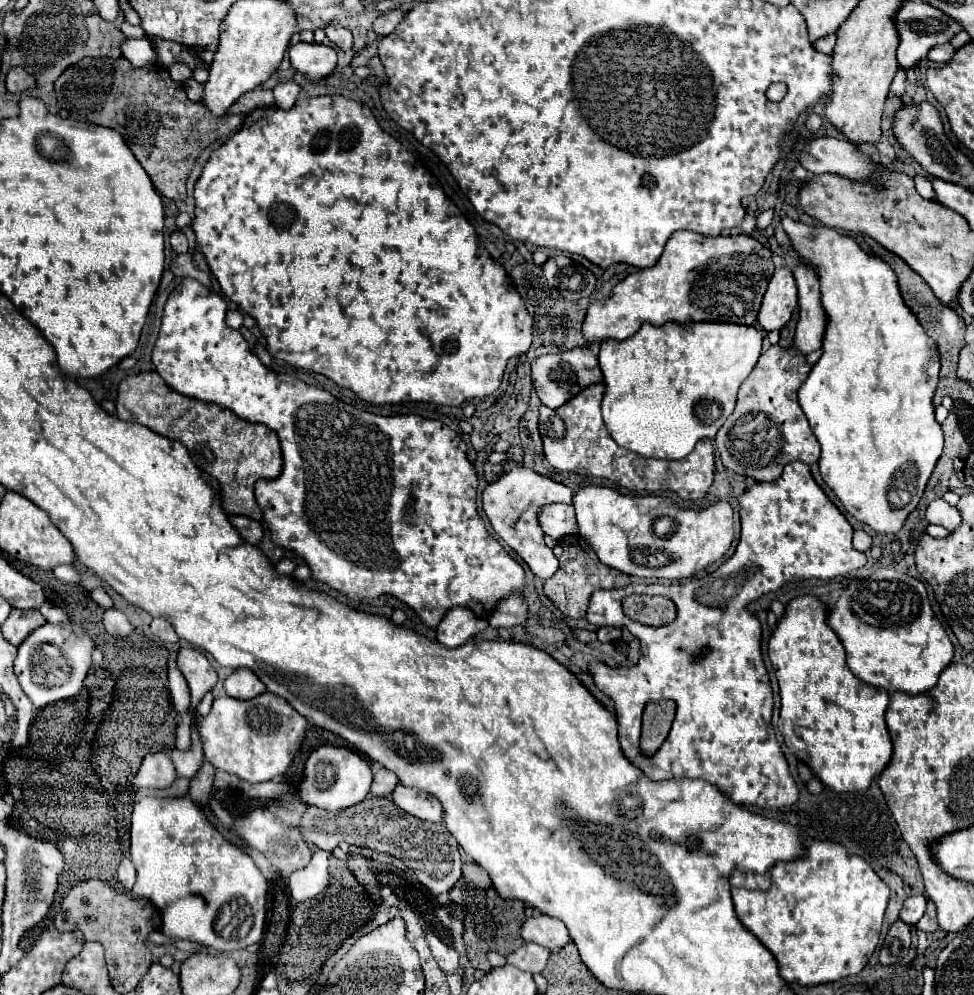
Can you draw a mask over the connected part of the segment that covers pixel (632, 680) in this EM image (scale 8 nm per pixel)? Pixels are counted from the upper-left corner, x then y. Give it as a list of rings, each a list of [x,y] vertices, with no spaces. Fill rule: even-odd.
[[[789,463],[781,473],[781,479],[773,483],[753,483],[741,497],[741,539],[731,559],[727,559],[715,573],[685,583],[673,585],[643,585],[633,583],[625,589],[595,591],[589,603],[587,621],[593,625],[601,623],[625,623],[625,627],[641,641],[639,665],[631,669],[601,671],[601,665],[593,665],[591,673],[597,687],[615,701],[619,717],[619,741],[627,759],[639,767],[651,781],[669,779],[705,779],[717,785],[739,805],[757,807],[785,807],[797,801],[797,787],[789,775],[789,765],[781,747],[775,739],[771,725],[773,693],[769,675],[761,653],[762,630],[759,620],[751,614],[746,605],[759,599],[763,593],[781,589],[789,581],[801,579],[833,579],[861,569],[867,563],[865,553],[857,551],[851,543],[853,527],[843,513],[829,501],[825,491],[815,483],[809,465]],[[631,593],[663,595],[677,605],[677,619],[663,627],[649,627],[629,617],[621,619],[621,601]],[[651,699],[673,699],[677,703],[677,715],[669,737],[657,749],[655,755],[643,755],[639,747],[641,737],[641,711]]]

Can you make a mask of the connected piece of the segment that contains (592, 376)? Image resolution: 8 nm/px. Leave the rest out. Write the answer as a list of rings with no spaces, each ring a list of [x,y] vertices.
[[[587,347],[571,349],[571,351],[565,351],[561,355],[537,357],[531,363],[531,377],[533,377],[533,385],[535,385],[535,391],[537,391],[539,399],[541,399],[541,403],[551,407],[551,409],[561,407],[563,403],[567,403],[569,399],[579,395],[585,387],[603,381],[603,373],[601,373],[597,355]]]

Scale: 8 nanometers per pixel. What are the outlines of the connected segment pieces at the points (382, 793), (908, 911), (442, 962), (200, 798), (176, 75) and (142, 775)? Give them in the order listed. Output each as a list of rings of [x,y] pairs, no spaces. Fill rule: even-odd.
[[[379,769],[373,777],[373,785],[371,785],[371,795],[373,797],[389,797],[393,793],[393,789],[399,785],[399,779],[393,771],[389,769]]]
[[[913,895],[905,901],[903,909],[901,909],[901,921],[909,923],[909,925],[917,925],[917,921],[923,917],[927,909],[927,895]]]
[[[427,935],[427,941],[429,941],[429,947],[431,947],[431,953],[435,957],[435,961],[439,963],[439,967],[445,971],[445,973],[455,973],[459,969],[459,955],[455,949],[447,947],[441,939],[437,939],[435,935]]]
[[[203,761],[201,771],[197,773],[197,777],[191,779],[191,789],[189,789],[189,797],[201,805],[207,807],[209,805],[209,797],[211,797],[211,785],[213,785],[213,765],[209,765],[207,761]]]
[[[175,63],[175,65],[171,65],[171,67],[169,67],[169,73],[173,75],[173,79],[175,79],[175,81],[181,81],[181,83],[183,83],[183,81],[187,81],[187,79],[193,75],[191,67],[185,67],[183,63],[179,63],[179,65],[177,65],[177,63]]]
[[[151,753],[145,755],[139,773],[135,775],[135,785],[139,789],[167,789],[177,779],[177,771],[167,753]]]

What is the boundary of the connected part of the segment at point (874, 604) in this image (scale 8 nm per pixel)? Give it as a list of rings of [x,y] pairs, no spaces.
[[[889,567],[853,581],[829,611],[827,623],[843,639],[853,675],[887,691],[925,693],[953,659],[953,643],[931,609],[925,585]]]

